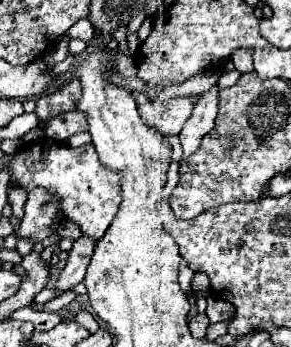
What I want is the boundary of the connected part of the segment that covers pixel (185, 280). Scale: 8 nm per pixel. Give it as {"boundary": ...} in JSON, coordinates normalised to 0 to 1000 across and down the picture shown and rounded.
{"boundary":[[[622,755],[622,767],[615,767],[615,818],[622,818],[622,830],[629,830],[629,841],[636,841],[636,853],[649,859],[656,853],[656,807],[663,807],[663,795],[670,795],[670,784],[649,772],[649,761],[643,755]]]}

